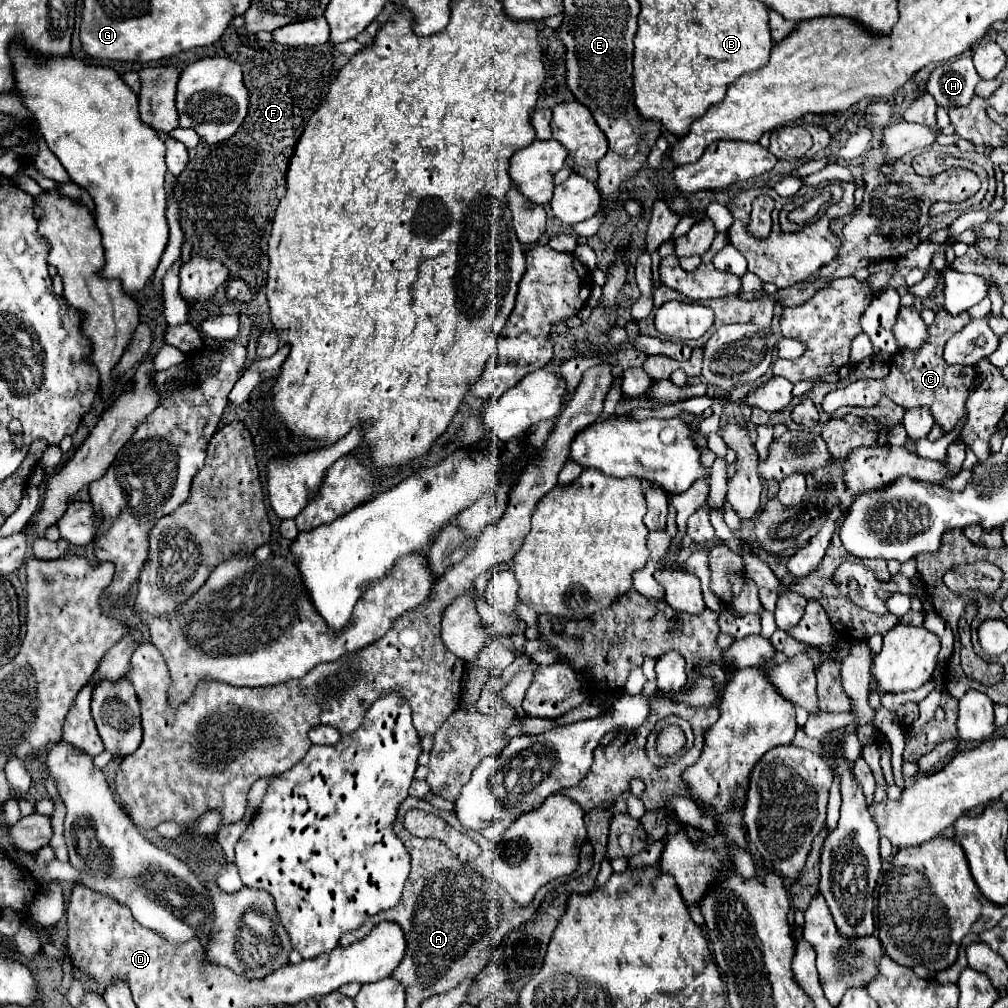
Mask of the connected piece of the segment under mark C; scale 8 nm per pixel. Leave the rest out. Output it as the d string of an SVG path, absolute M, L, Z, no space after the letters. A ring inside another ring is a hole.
M939 309L935 315L933 325L929 327L929 337L923 343L923 347L915 353L909 353L909 349L901 349L893 355L893 361L889 365L889 375L883 379L859 379L849 383L847 387L831 391L823 399L823 411L833 413L839 407L871 407L877 405L877 401L887 395L891 401L905 409L913 407L925 407L931 411L933 419L941 429L951 431L959 419L967 419L965 411L965 401L969 395L969 387L975 377L975 369L969 365L949 365L943 359L943 347L953 337L959 333L967 323L971 321L969 313L959 313L957 317L945 313L945 309Z

